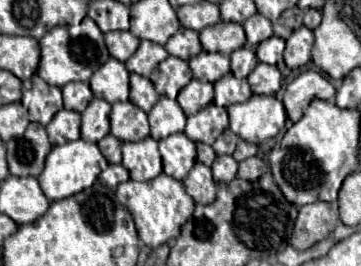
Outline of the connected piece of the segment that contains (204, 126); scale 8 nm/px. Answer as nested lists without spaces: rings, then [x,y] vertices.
[[[208,104],[202,112],[188,118],[184,134],[194,142],[214,144],[214,140],[228,128],[228,112],[226,108],[218,108],[216,104]]]

